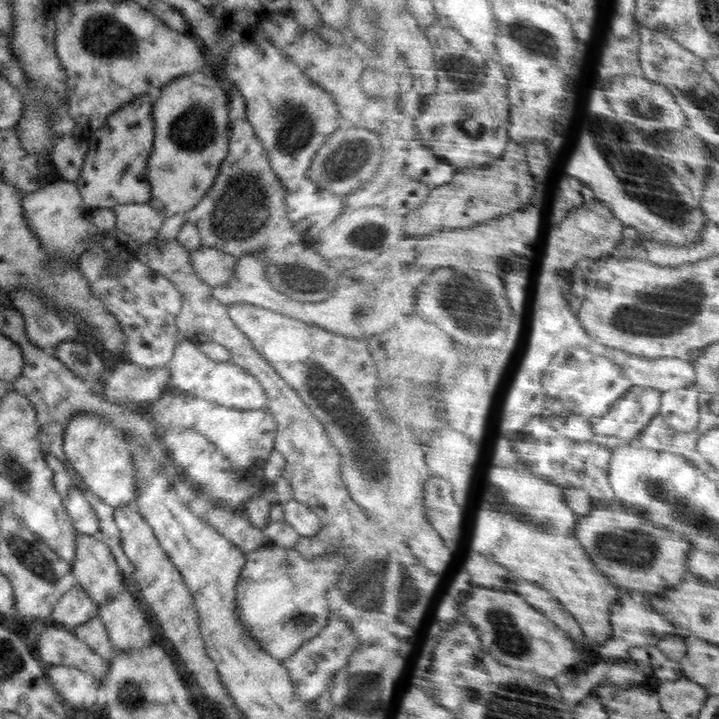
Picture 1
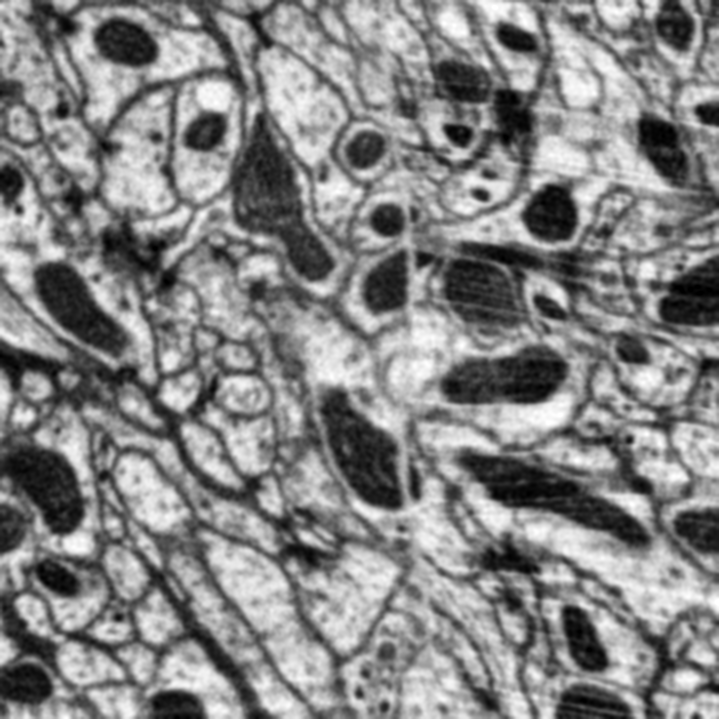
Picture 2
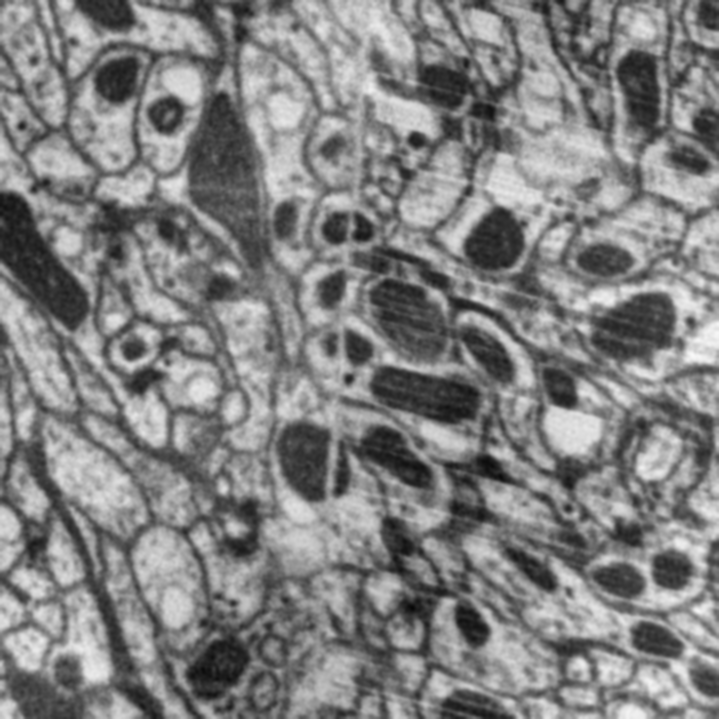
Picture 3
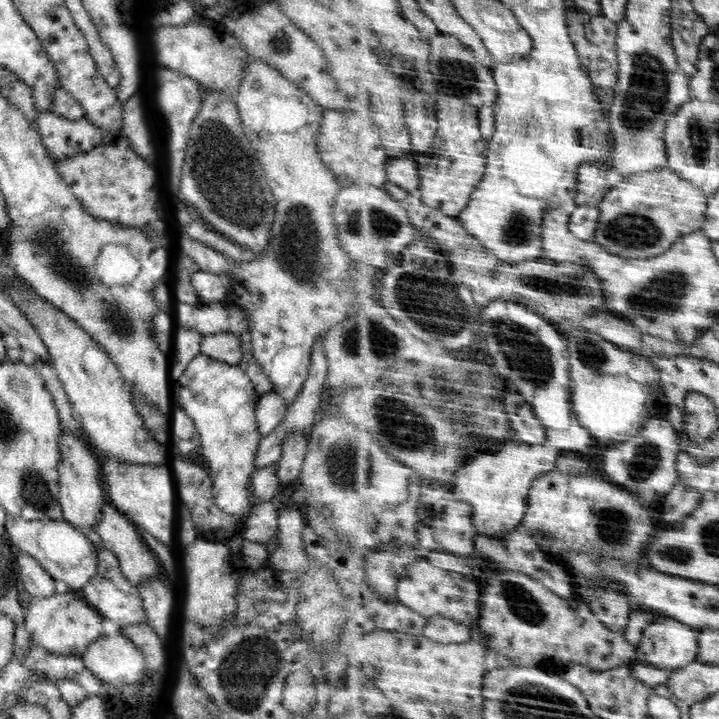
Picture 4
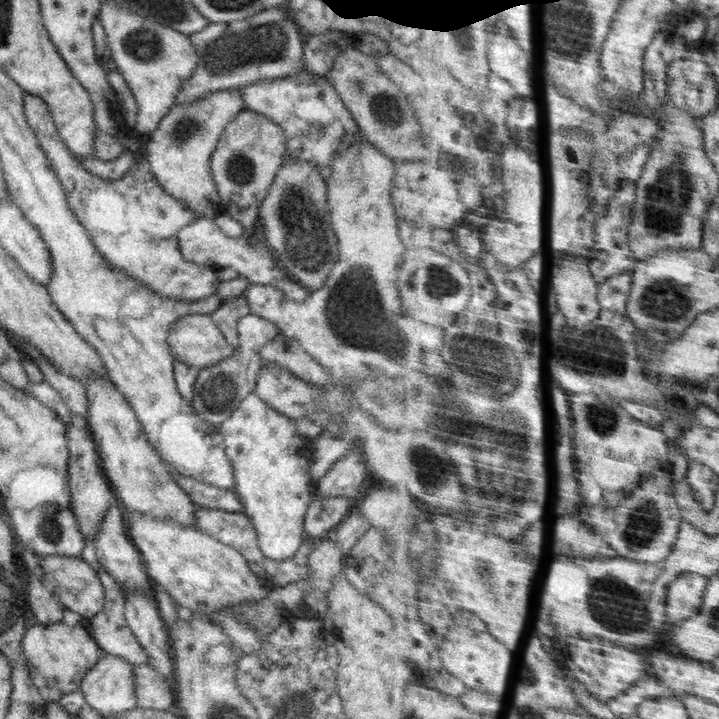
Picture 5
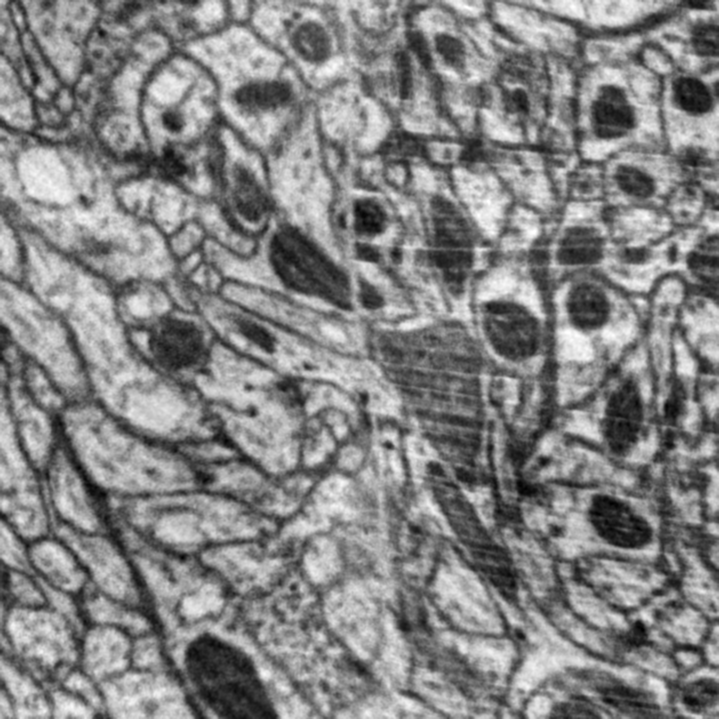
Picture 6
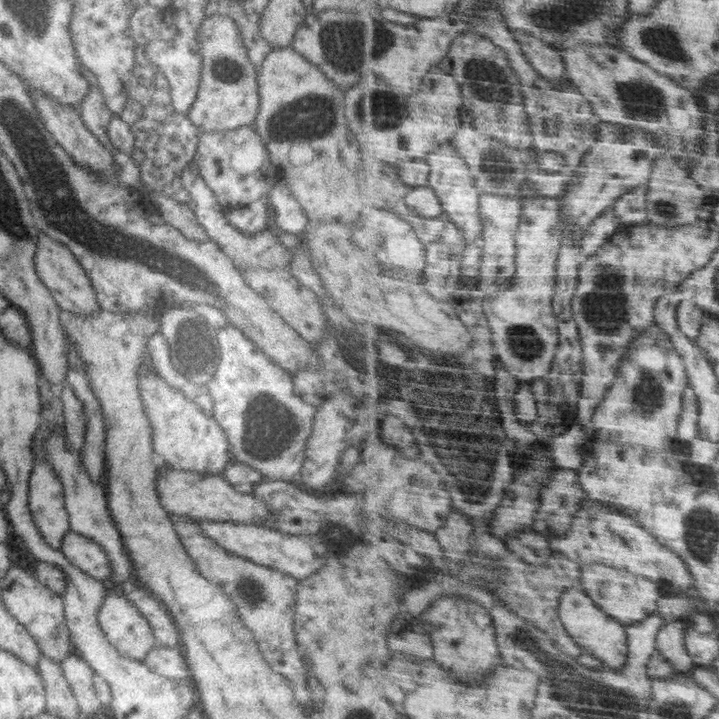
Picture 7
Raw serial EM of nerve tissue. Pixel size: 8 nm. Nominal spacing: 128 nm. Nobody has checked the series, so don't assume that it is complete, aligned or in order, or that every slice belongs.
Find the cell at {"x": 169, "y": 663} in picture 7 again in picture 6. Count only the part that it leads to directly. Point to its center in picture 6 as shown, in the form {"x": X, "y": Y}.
{"x": 146, "y": 653}

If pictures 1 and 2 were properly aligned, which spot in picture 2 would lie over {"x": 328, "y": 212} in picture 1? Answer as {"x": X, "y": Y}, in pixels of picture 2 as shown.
{"x": 344, "y": 198}

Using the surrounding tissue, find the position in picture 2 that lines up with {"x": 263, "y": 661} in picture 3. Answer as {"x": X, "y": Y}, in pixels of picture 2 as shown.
{"x": 383, "y": 670}

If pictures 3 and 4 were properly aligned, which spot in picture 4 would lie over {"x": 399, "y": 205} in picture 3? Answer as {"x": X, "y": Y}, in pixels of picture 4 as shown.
{"x": 413, "y": 197}

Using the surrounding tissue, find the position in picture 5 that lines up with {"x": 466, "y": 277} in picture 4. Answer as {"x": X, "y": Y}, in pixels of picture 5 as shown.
{"x": 520, "y": 341}

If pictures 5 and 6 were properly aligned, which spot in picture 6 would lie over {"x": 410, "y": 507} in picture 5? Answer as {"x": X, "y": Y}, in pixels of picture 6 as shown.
{"x": 382, "y": 435}

